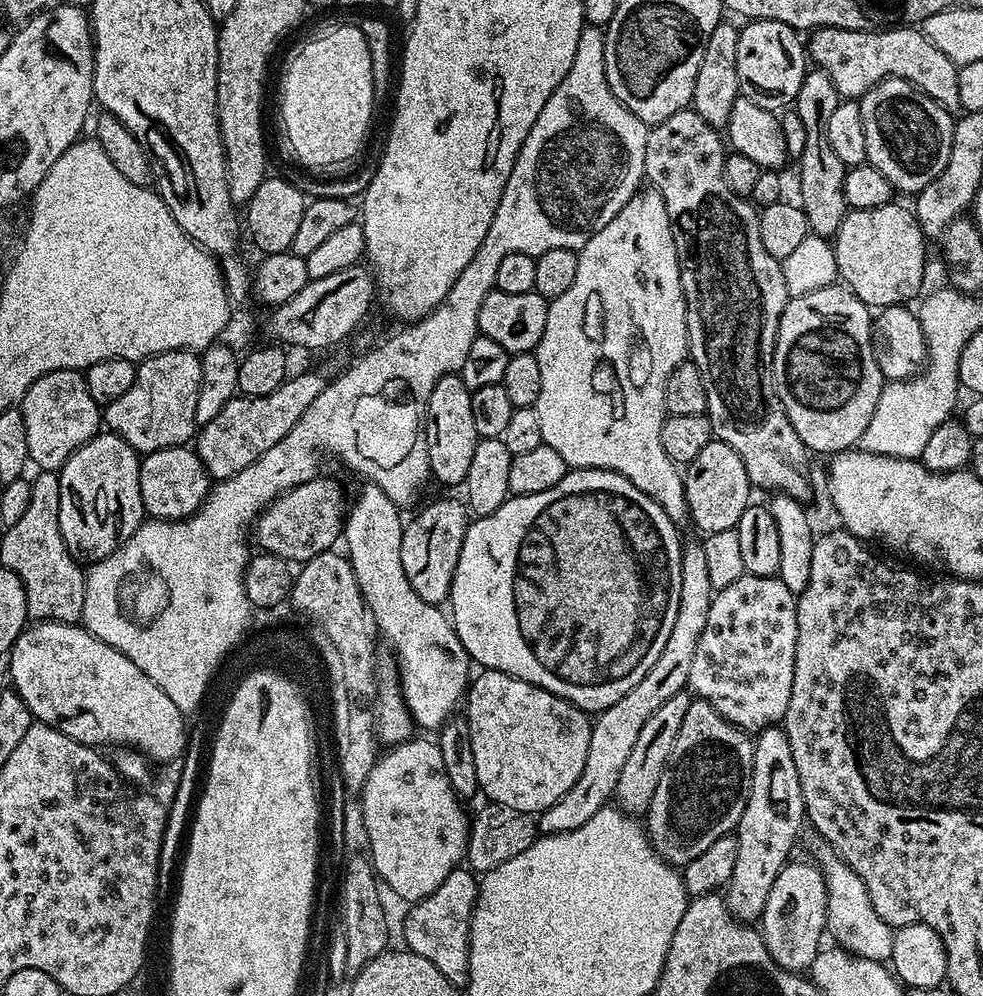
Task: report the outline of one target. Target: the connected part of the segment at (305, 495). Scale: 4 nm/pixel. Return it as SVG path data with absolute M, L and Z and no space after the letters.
M313 478L276 497L260 512L255 521L256 540L269 556L279 556L285 562L303 562L329 551L342 536L340 496L332 484Z

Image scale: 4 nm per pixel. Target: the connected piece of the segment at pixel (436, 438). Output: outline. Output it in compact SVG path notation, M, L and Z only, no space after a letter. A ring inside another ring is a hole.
M459 374L441 377L430 390L428 417L424 420L426 446L428 447L428 466L433 477L437 476L444 484L463 485L470 461L474 458L477 435L474 430L474 410L470 410L472 392L464 384Z

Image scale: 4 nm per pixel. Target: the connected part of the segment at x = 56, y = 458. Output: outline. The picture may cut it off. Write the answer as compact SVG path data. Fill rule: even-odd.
M71 368L47 372L28 387L19 405L24 416L28 459L40 470L58 470L72 452L91 440L102 428L102 408L90 398L83 375Z

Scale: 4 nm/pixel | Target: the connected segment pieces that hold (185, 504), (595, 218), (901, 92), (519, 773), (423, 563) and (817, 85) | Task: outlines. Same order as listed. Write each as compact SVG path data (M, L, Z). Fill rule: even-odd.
M191 447L154 450L140 461L140 494L142 506L149 517L157 520L183 520L203 504L209 491L208 472Z
M588 26L581 32L578 50L566 78L562 78L554 94L550 94L546 106L542 106L542 114L538 114L530 134L520 147L510 178L506 182L506 190L490 222L490 230L486 230L486 238L482 246L478 246L478 254L474 254L470 266L466 266L462 274L458 274L444 301L437 305L440 316L434 315L434 318L440 320L432 320L428 315L422 316L407 325L408 334L418 334L418 340L474 342L480 326L478 310L486 294L495 289L498 262L502 262L506 254L530 252L538 257L546 250L584 248L594 233L602 230L602 226L606 226L606 222L610 222L614 214L618 214L622 206L626 206L626 202L630 202L630 198L636 195L641 187L640 180L645 179L646 142L650 128L612 93L606 76L607 45L608 40L603 27ZM432 330L440 330L440 338L430 336L434 334Z
M900 77L880 81L869 92L859 97L858 103L860 121L866 130L867 163L876 167L889 180L897 193L919 194L930 181L938 178L938 174L942 174L950 158L953 113L947 112L936 100L931 100L917 86Z
M484 670L479 673L481 676L471 681L466 692L466 704L468 700L468 729L470 730L470 742L474 750L474 770L476 771L476 783L479 791L489 796L493 805L501 808L513 808L519 812L531 813L532 803L536 800L536 788L540 788L541 809L548 808L582 774L582 766L586 766L585 748L564 748L564 732L560 732L560 744L552 744L552 736L544 736L540 728L528 728L528 708L564 708L564 700L547 692L545 688L539 688L536 684L531 684L525 680L519 680L516 676L511 676L505 672L493 672ZM528 732L540 732L540 740L536 736L528 736Z
M436 500L429 508L422 509L412 521L409 519L404 530L400 551L402 570L414 594L418 594L418 598L427 604L443 605L443 600L445 603L449 599L452 590L452 579L470 523L465 505L461 501L460 504L456 500Z
M812 66L804 73L804 81L794 101L794 111L802 118L806 126L806 150L798 158L800 164L799 203L808 219L808 227L815 235L825 238L835 237L840 231L840 223L849 211L847 198L844 196L846 166L842 158L830 146L830 118L834 110L842 103L842 97L830 74L824 68Z

